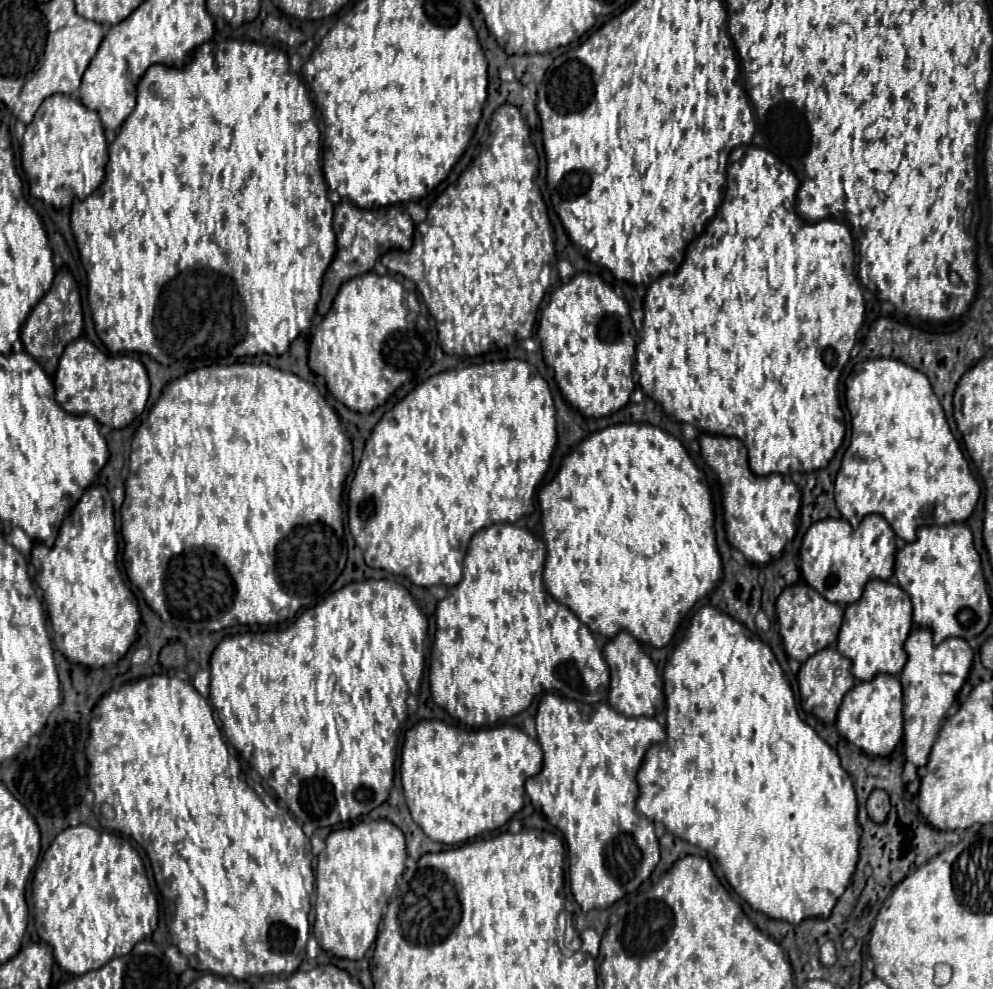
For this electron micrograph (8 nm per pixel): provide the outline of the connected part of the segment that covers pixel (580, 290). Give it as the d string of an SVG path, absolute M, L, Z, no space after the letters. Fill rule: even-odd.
M576 273L568 283L558 285L550 293L550 301L540 315L538 339L542 343L544 361L546 365L552 363L556 383L572 407L578 407L588 417L606 417L628 403L630 393L634 391L636 329L632 325L628 303L618 297L598 275Z

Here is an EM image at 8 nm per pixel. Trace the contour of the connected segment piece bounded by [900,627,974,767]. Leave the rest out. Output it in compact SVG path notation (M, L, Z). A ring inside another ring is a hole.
M922 627L912 629L904 649L908 653L908 661L900 671L900 683L904 691L904 753L908 761L912 761L916 767L922 767L926 765L926 757L938 737L944 715L954 705L958 691L968 677L974 653L966 639L960 637L950 637L940 645L934 645L932 631Z

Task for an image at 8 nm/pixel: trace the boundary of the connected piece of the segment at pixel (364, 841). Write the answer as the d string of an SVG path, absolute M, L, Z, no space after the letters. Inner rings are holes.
M388 819L360 821L352 827L332 831L326 837L326 849L318 855L316 865L316 903L314 903L314 935L322 949L332 951L336 957L362 959L376 939L382 911L396 889L398 877L404 873L406 843L402 831Z

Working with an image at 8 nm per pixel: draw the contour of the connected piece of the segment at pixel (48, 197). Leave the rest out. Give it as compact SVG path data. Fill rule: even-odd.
M50 95L26 125L22 139L22 169L30 195L60 207L70 207L74 199L86 199L102 181L108 161L108 143L98 113L86 109L70 95Z

